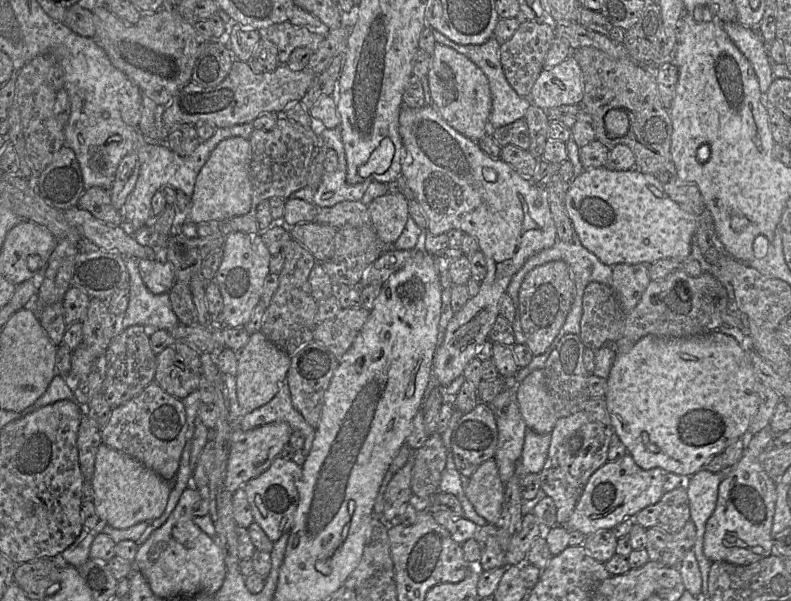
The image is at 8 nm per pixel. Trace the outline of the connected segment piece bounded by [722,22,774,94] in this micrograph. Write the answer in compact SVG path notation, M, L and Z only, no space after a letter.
M724 22L722 28L752 65L760 91L765 94L774 80L768 44L764 42L758 30L738 22Z

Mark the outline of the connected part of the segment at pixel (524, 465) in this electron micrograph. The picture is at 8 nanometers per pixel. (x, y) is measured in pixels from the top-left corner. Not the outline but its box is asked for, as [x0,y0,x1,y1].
[515,429,552,478]

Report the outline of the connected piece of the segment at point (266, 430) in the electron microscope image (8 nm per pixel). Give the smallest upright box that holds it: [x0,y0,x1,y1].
[224,421,294,493]

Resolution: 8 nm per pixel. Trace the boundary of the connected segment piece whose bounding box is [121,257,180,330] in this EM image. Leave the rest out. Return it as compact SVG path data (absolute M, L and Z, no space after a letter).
M124 257L124 259L130 275L130 298L128 308L125 314L121 317L122 329L125 330L133 325L141 325L158 330L169 330L177 326L180 322L171 307L169 292L153 294L142 280L139 264L137 264L137 268L135 269L128 257Z

